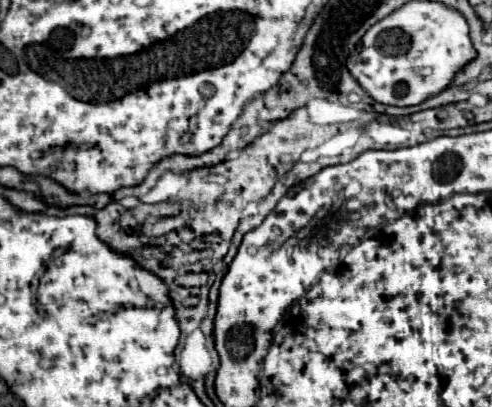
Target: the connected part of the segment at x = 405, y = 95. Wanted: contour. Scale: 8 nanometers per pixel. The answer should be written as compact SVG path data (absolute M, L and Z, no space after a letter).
M407 2L369 28L349 54L347 70L373 100L391 106L413 106L447 88L455 72L473 58L475 50L469 38L469 26L457 10L451 10L439 2Z

